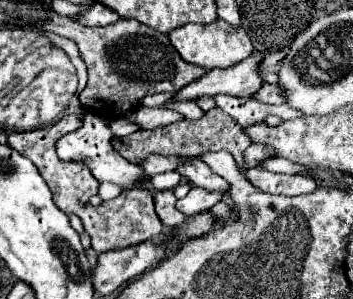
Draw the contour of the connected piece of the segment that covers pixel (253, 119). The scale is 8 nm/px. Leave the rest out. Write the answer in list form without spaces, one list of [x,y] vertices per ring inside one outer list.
[[[214,97],[216,105],[220,109],[224,109],[240,127],[246,125],[254,125],[254,123],[262,123],[270,113],[278,115],[280,119],[294,119],[300,117],[302,113],[298,113],[296,109],[288,109],[288,105],[264,105],[256,99],[250,97]]]

